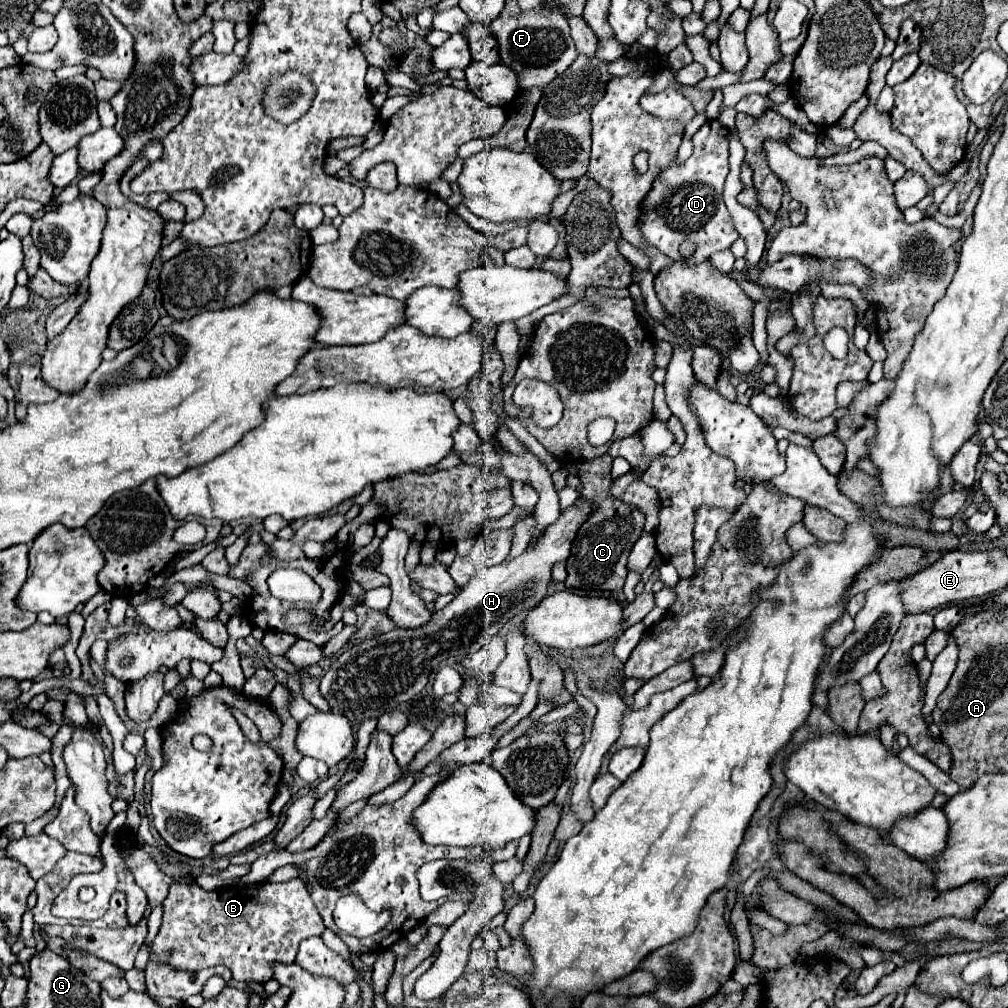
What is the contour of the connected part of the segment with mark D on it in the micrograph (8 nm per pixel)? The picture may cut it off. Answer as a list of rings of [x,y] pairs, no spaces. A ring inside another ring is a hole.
[[[708,120],[694,134],[694,154],[682,166],[672,162],[672,168],[664,170],[664,174],[656,178],[652,194],[648,194],[648,202],[644,202],[644,214],[640,222],[644,240],[672,260],[680,260],[678,246],[682,240],[694,240],[698,244],[696,254],[688,258],[688,264],[704,262],[714,252],[728,250],[738,240],[732,216],[728,214],[728,208],[722,200],[724,182],[730,170],[728,134],[728,128],[724,128],[718,120]]]

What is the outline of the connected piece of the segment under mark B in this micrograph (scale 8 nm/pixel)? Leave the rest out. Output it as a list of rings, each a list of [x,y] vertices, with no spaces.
[[[288,880],[278,884],[258,884],[258,886],[228,886],[220,890],[206,892],[196,882],[176,884],[162,902],[164,918],[162,926],[150,944],[150,956],[172,966],[174,970],[202,970],[216,964],[224,964],[232,970],[234,980],[240,982],[266,982],[272,978],[270,962],[292,964],[296,960],[298,944],[304,938],[320,936],[324,932],[324,922],[312,902],[308,886],[300,880]]]

